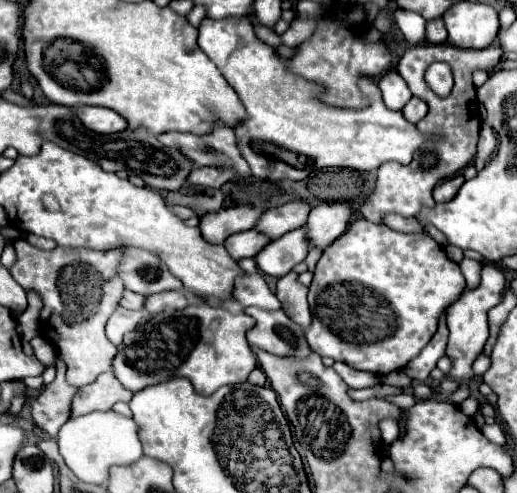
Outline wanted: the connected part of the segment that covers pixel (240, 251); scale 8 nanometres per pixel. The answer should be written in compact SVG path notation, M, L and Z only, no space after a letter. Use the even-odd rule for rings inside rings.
M255 229L251 231L241 231L231 235L225 241L225 249L231 253L233 259L241 259L241 257L255 257L259 253L259 249L263 249L271 239L267 239L265 235L259 235Z

